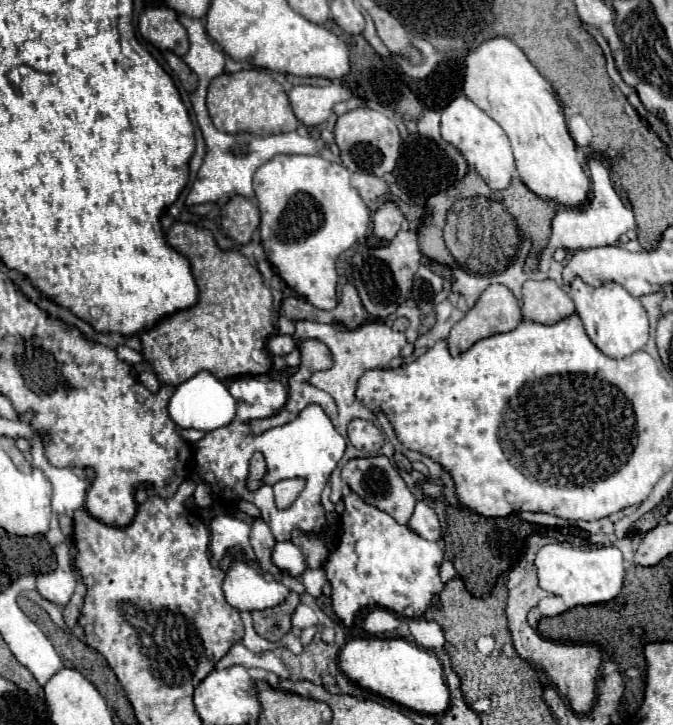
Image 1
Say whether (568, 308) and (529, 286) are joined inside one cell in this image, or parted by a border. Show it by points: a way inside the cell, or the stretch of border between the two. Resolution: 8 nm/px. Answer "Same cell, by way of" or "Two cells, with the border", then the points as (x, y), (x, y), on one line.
Same cell, by way of (550, 288)

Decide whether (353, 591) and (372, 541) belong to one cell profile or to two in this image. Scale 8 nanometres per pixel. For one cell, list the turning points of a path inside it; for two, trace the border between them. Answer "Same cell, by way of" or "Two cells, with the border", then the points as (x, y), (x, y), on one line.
Same cell, by way of (355, 587), (374, 582)

